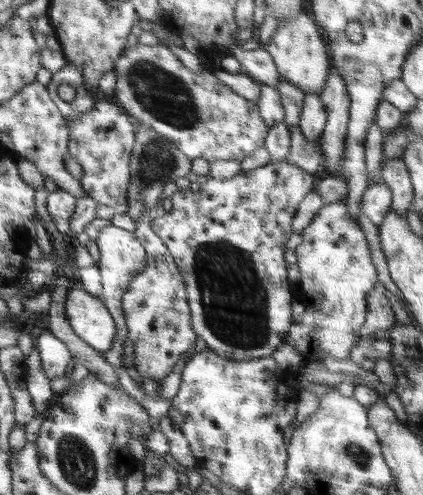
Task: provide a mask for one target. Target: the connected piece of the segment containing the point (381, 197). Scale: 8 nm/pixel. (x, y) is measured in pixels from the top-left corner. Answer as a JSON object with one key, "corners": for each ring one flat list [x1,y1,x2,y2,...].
{"corners":[[382,178,378,183,366,188,360,201,360,213,366,215,366,219,374,226,379,227,390,209,391,189]]}

